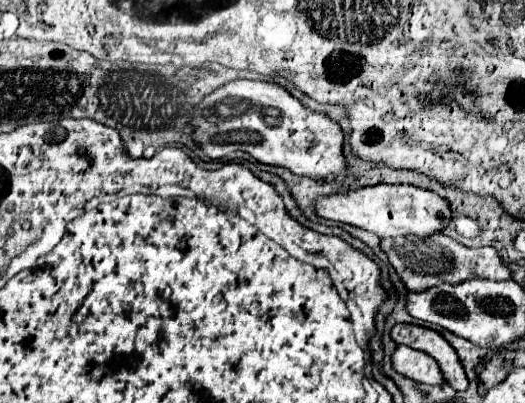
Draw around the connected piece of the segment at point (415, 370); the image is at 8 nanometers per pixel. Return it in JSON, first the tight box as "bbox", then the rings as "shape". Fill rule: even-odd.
{"bbox":[391,346,443,384],"shape":[[[397,346],[391,356],[391,364],[399,374],[411,378],[413,382],[419,384],[443,382],[443,376],[439,376],[439,366],[425,352],[415,352],[413,348],[407,346]]]}

